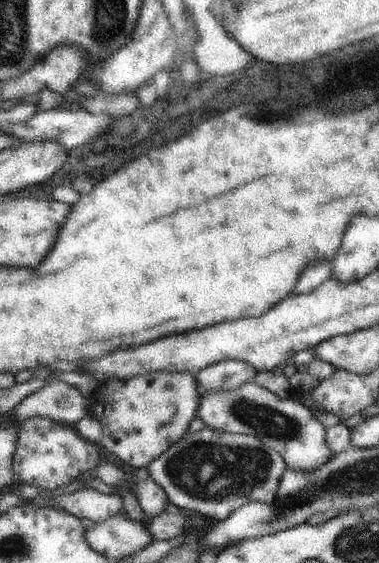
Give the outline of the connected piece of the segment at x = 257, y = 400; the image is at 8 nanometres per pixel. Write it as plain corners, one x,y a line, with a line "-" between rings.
253,382
243,384
241,388
231,392
204,392
200,396
196,416
207,427
227,433
255,436
264,446
275,450
286,466
293,470
319,470
319,466
325,466
333,458
334,453
325,442
326,430
307,406
296,400
281,400
267,388
261,388

